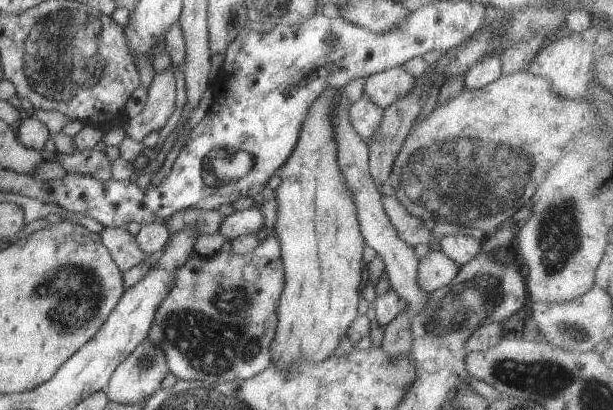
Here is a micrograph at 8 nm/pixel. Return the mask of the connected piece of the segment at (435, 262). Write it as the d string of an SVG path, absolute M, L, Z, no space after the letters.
M433 249L418 263L417 283L421 291L431 294L451 283L457 277L457 273L459 265L453 259L449 259L441 249Z

